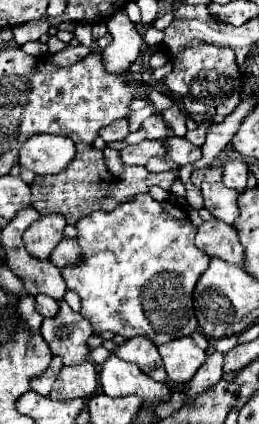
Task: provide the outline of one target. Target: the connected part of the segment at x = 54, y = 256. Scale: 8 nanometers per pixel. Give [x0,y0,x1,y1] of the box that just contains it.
[49,239,79,269]

